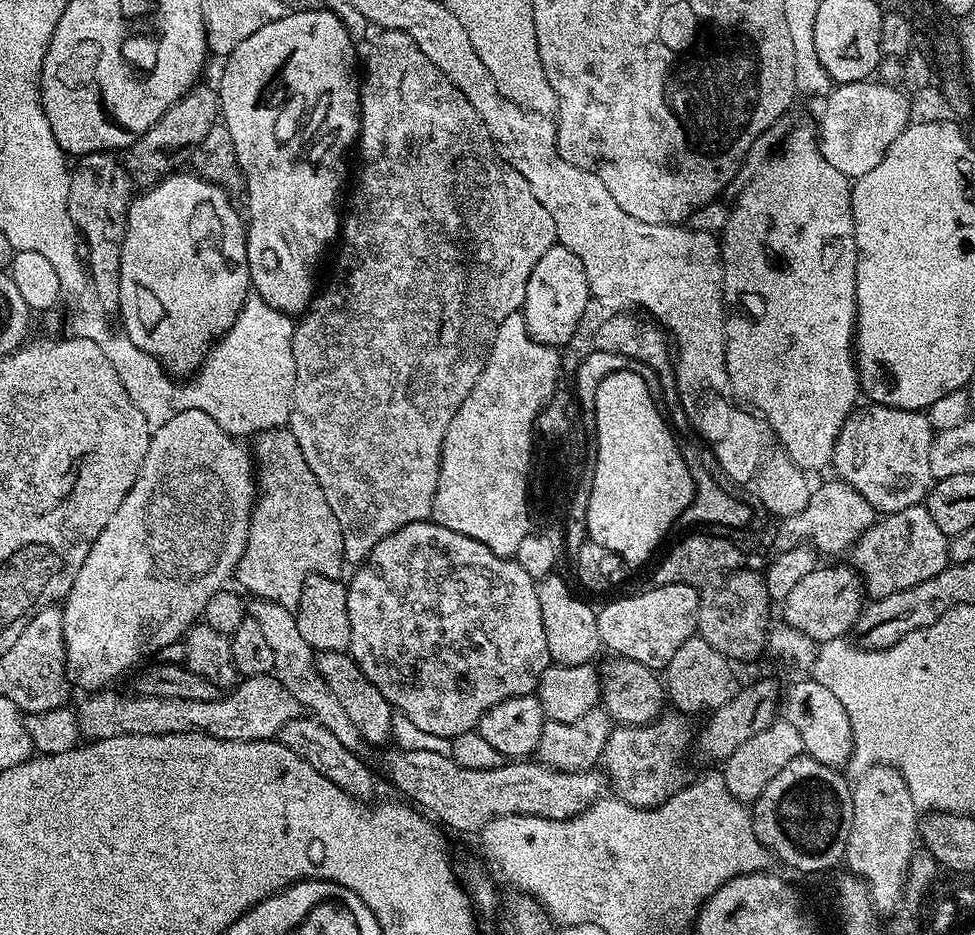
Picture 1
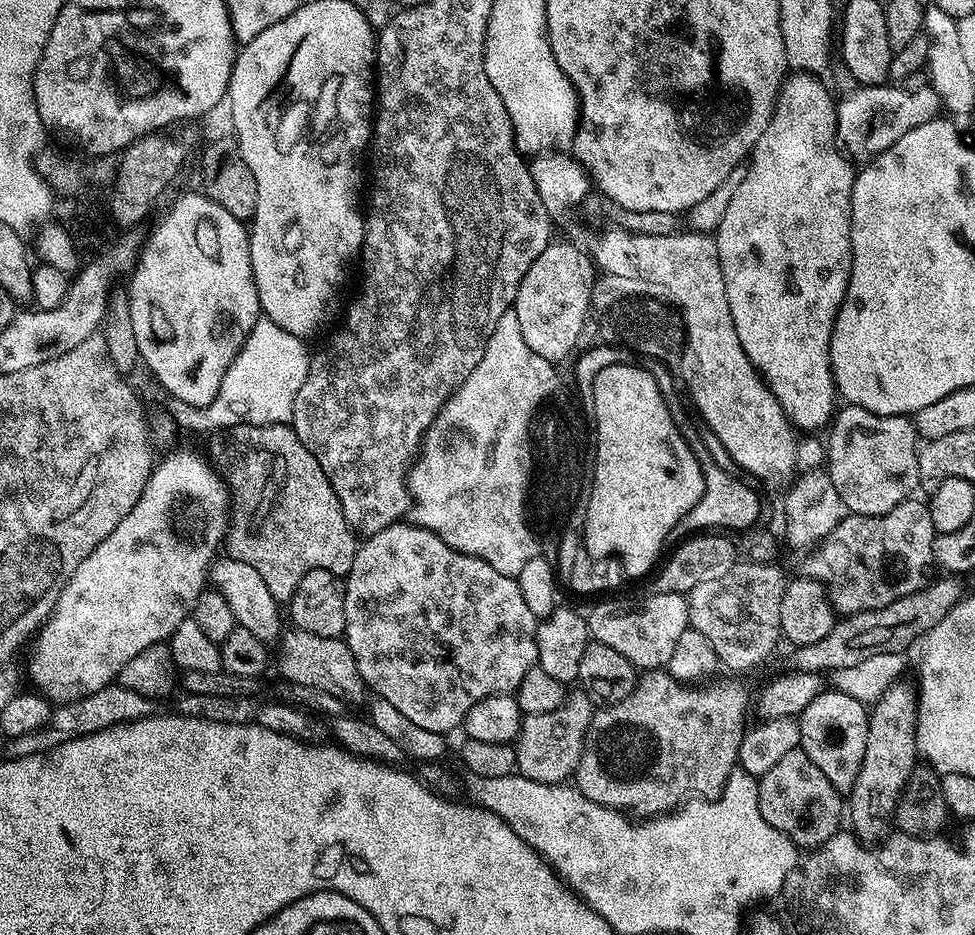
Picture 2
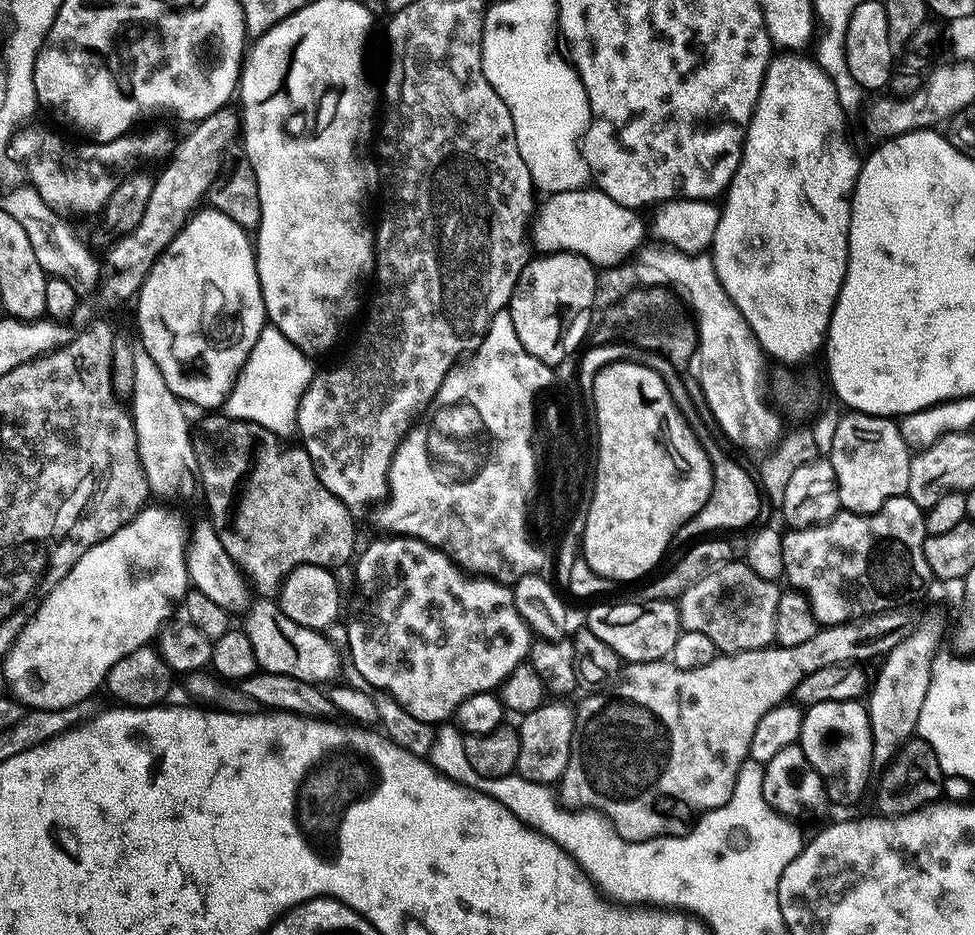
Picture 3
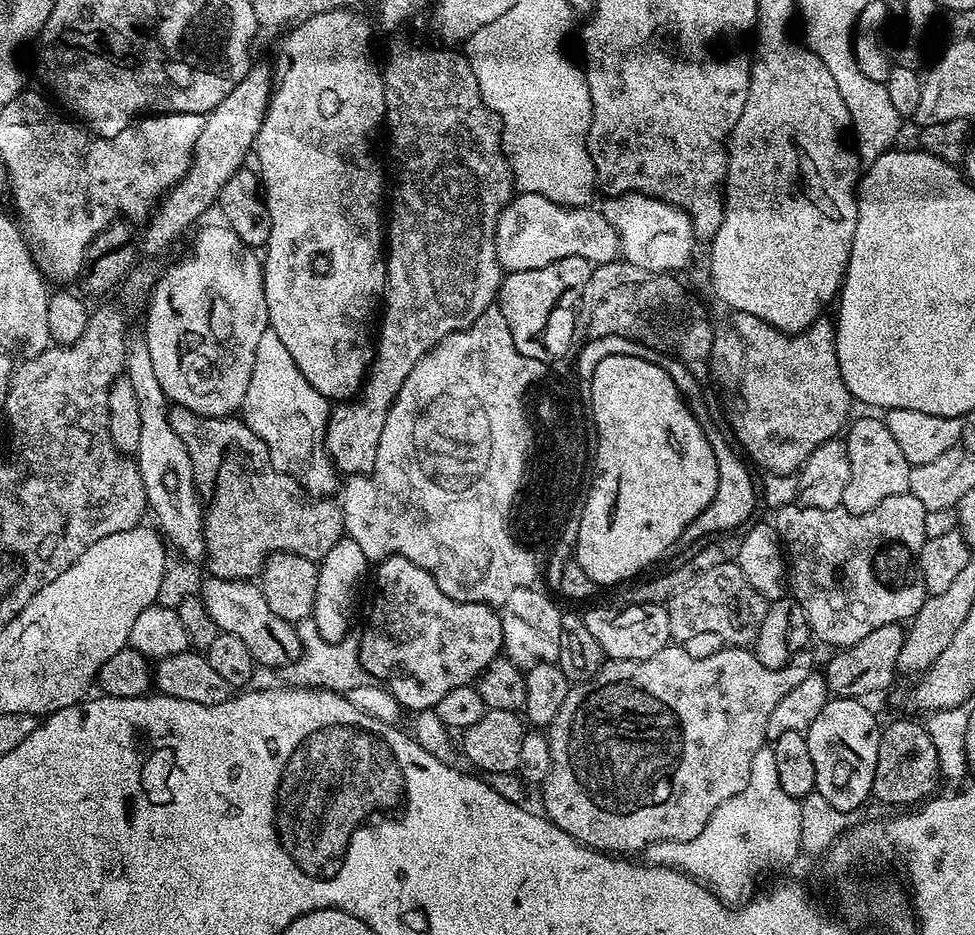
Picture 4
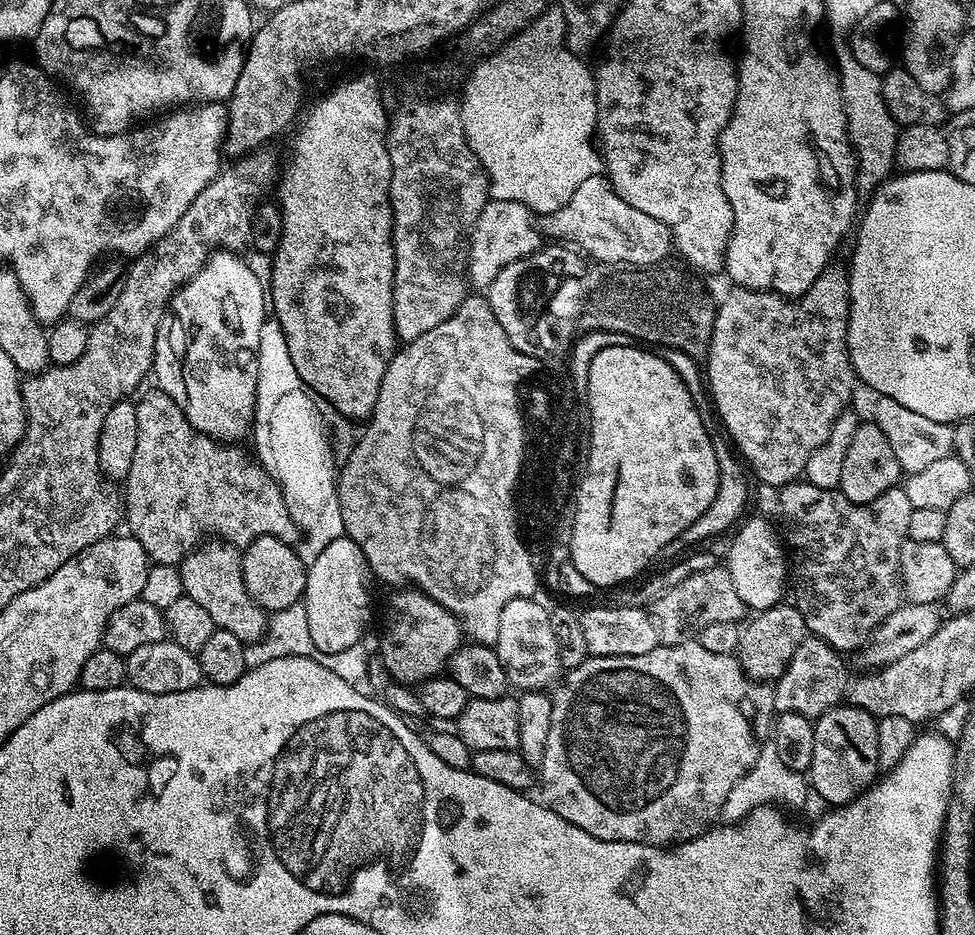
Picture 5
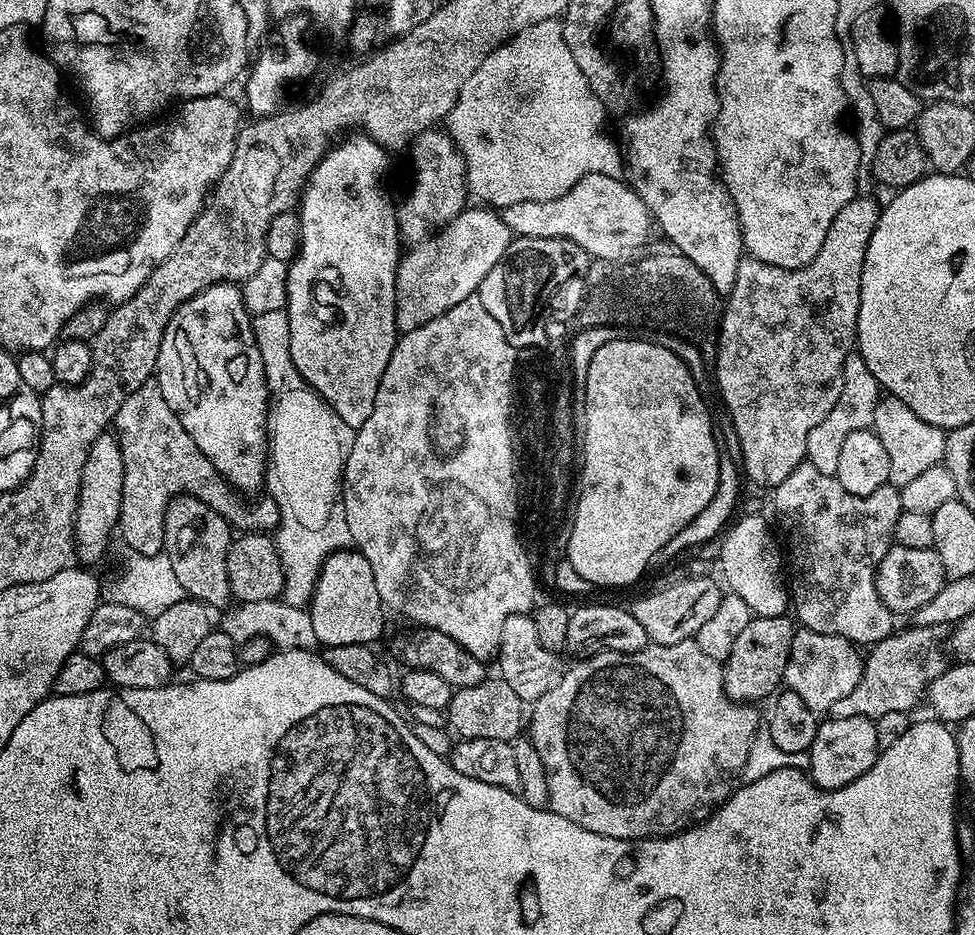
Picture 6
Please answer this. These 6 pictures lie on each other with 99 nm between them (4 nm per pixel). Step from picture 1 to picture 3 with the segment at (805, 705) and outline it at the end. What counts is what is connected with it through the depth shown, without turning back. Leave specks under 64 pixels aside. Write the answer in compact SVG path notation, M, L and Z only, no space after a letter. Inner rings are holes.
M859 699L807 705L798 743L806 758L810 758L810 766L824 779L833 805L852 804L867 790L868 775L874 772L871 724L867 707Z

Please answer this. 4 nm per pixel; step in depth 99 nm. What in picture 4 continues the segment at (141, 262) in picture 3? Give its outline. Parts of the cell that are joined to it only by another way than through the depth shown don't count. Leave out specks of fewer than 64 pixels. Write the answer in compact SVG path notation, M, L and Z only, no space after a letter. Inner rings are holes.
M253 63L248 73L242 78L234 90L218 106L203 117L202 134L192 155L192 165L188 173L169 190L156 205L150 219L148 229L144 232L144 252L148 256L156 256L164 251L186 228L190 227L208 207L215 205L220 199L222 186L226 181L245 167L247 158L256 147L258 130L262 130L262 122L266 118L268 102L274 91L274 72L264 64Z

